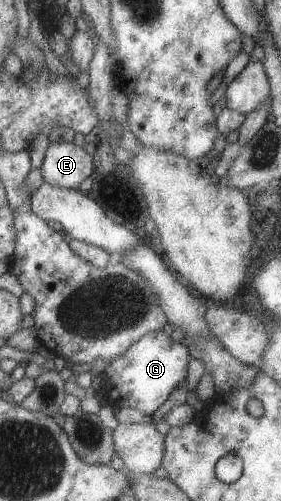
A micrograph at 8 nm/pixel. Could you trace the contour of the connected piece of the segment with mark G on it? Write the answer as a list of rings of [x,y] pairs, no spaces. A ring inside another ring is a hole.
[[[163,330],[146,333],[136,343],[132,343],[124,353],[106,362],[102,373],[106,375],[100,383],[104,405],[117,410],[120,407],[138,409],[149,416],[166,401],[170,392],[186,381],[186,366],[191,356],[187,346],[174,343]]]

